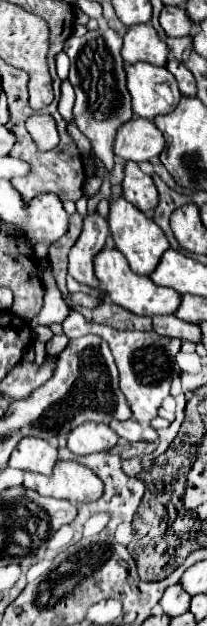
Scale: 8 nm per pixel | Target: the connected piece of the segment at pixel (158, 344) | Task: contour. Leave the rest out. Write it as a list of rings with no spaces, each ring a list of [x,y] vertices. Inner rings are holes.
[[[71,311],[69,317],[63,321],[63,331],[69,339],[77,339],[81,335],[93,333],[99,335],[103,341],[109,343],[109,349],[115,357],[115,363],[119,367],[121,375],[121,389],[131,405],[133,419],[141,425],[149,425],[149,421],[157,415],[157,409],[161,401],[169,395],[171,381],[179,375],[179,367],[175,361],[175,355],[179,353],[181,341],[179,339],[167,339],[157,335],[155,331],[119,331],[107,325],[97,325],[85,321],[85,317],[77,311]]]

